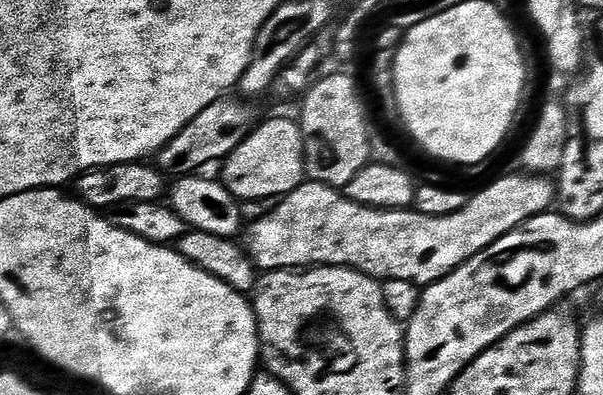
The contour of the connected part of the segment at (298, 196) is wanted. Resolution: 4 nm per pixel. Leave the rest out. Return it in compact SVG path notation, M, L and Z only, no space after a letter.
M522 174L523 176L503 176L492 179L490 182L482 185L476 196L472 195L467 201L467 205L461 210L457 210L453 214L445 214L444 216L426 216L414 210L388 210L385 208L366 208L364 204L358 204L352 200L348 200L338 188L331 188L327 184L317 184L314 182L304 182L299 184L287 196L283 197L283 201L272 213L266 214L260 220L250 221L245 228L245 247L248 256L255 263L256 269L262 270L264 273L277 272L280 270L306 270L316 266L330 266L333 268L356 268L358 272L363 272L366 276L373 276L376 280L382 282L384 280L392 280L393 278L401 278L402 280L411 280L420 286L434 284L436 280L440 280L443 276L447 276L455 268L459 268L469 258L473 258L477 254L481 254L481 250L485 250L489 246L493 246L493 242L497 242L505 234L509 234L517 226L521 226L529 218L539 216L543 212L548 211L556 203L557 188L554 183L551 184L546 175L543 174Z

